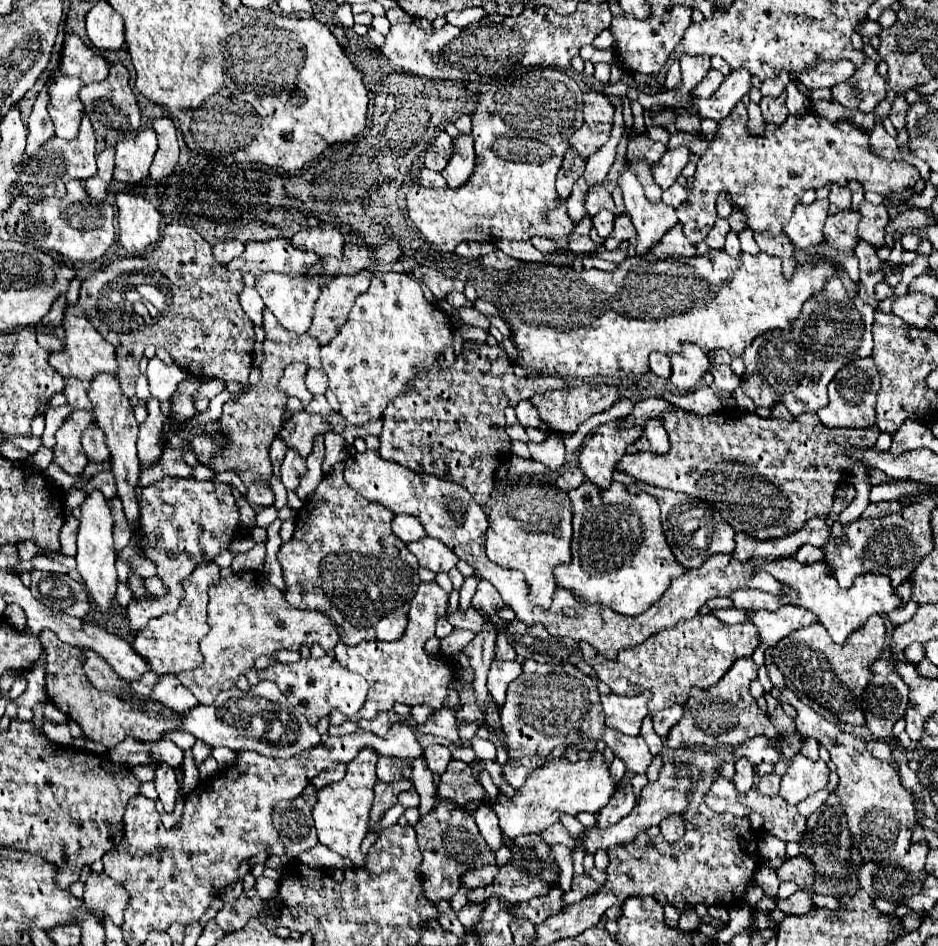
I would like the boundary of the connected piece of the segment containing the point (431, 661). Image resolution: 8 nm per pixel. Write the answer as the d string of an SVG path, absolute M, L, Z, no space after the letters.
M422 582L414 594L414 600L408 612L408 626L402 638L394 642L360 642L358 646L346 646L338 642L338 646L334 648L336 660L350 672L364 676L370 686L368 698L356 718L370 720L380 710L384 712L392 710L396 702L406 704L406 706L430 704L432 710L436 712L442 708L442 702L446 698L446 686L454 686L460 692L460 704L456 710L458 724L462 722L478 722L480 726L484 724L484 712L476 702L472 686L462 688L458 684L454 662L446 658L444 654L428 656L424 652L424 642L430 638L430 634L434 634L434 624L440 616L446 614L446 606L448 606L448 594L436 582Z

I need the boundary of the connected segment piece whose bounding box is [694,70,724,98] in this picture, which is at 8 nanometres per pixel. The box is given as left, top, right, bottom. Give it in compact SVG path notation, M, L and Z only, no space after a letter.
M710 70L708 76L704 78L704 82L700 82L696 88L694 88L694 96L702 96L702 98L710 97L716 90L718 86L722 84L724 80L724 74L718 72L718 70Z

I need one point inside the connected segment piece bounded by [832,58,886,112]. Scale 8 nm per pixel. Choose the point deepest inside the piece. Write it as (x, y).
(867, 88)

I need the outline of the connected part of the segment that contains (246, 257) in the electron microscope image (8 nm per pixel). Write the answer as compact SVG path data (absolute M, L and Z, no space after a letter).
M276 238L268 242L248 242L240 258L226 264L230 272L250 272L252 276L262 276L266 272L278 272L286 276L306 276L308 268L318 262L316 254L296 250L290 240Z

